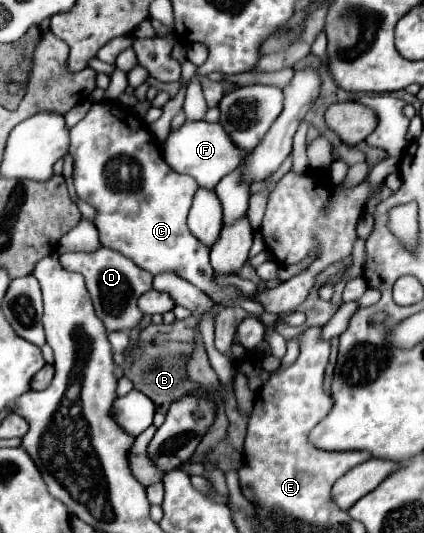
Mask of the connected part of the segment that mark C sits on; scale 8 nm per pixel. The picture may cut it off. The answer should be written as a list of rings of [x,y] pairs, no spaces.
[[[117,102],[93,104],[85,118],[71,128],[69,152],[75,160],[75,192],[95,208],[95,222],[103,246],[121,252],[151,274],[175,270],[215,302],[241,306],[253,316],[265,312],[265,306],[243,298],[237,288],[217,288],[211,282],[213,268],[209,262],[209,250],[189,234],[187,226],[187,212],[199,184],[167,166],[153,136],[137,114],[131,114]]]

